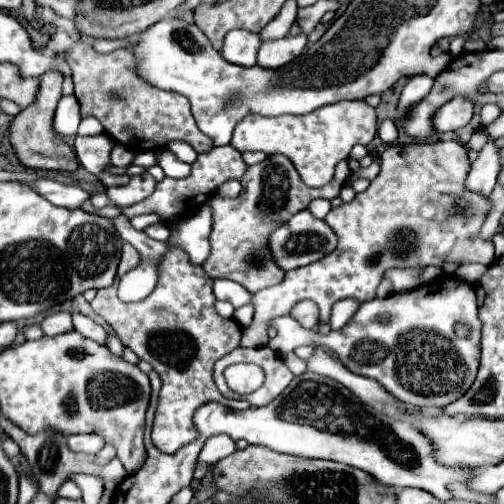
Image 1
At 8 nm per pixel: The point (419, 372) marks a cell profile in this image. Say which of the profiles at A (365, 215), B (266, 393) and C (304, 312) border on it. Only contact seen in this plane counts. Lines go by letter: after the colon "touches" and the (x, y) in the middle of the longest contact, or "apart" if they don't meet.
A: touches (276, 317)
B: touches (274, 351)
C: touches (299, 323)

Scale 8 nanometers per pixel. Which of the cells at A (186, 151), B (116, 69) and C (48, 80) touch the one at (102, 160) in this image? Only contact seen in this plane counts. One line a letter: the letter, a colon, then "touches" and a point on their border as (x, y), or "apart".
A: apart
B: touches (111, 137)
C: touches (76, 155)

